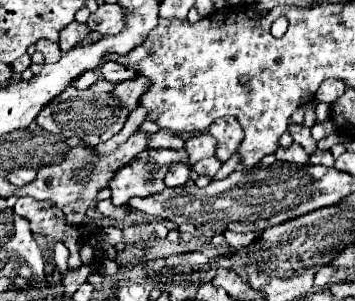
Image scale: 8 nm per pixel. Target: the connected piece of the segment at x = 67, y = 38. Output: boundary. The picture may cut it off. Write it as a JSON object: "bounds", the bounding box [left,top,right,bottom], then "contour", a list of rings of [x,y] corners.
{"bounds":[59,21,89,53],"contour":[[[77,21],[69,23],[69,25],[61,31],[61,41],[59,41],[61,51],[63,51],[63,53],[71,51],[77,43],[81,43],[81,39],[85,39],[87,33],[89,33],[89,27],[87,27],[87,25],[81,25],[81,23],[77,23]]]}

